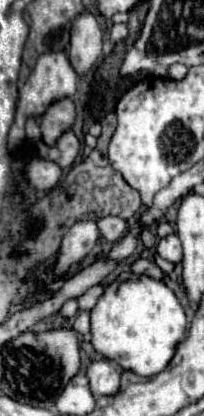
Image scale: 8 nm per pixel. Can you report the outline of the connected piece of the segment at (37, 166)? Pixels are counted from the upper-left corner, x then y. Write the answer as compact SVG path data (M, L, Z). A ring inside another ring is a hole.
M30 159L28 163L28 171L26 171L28 183L42 193L48 193L50 189L54 189L62 177L62 169L56 163L44 161L44 159Z

